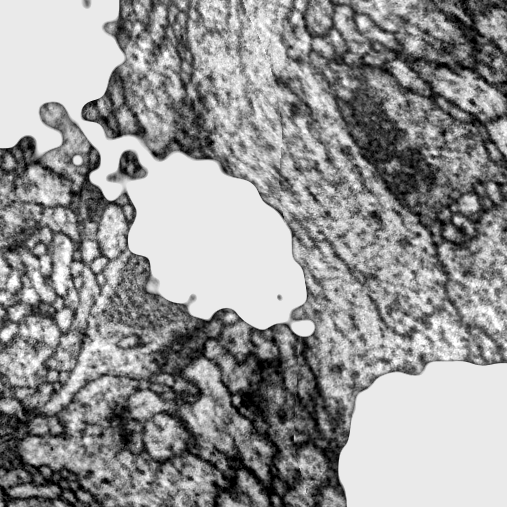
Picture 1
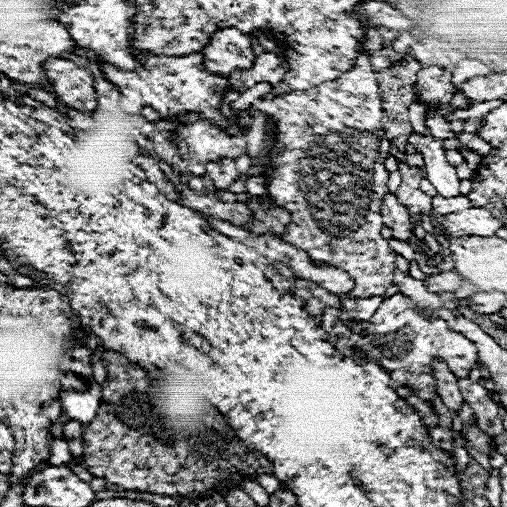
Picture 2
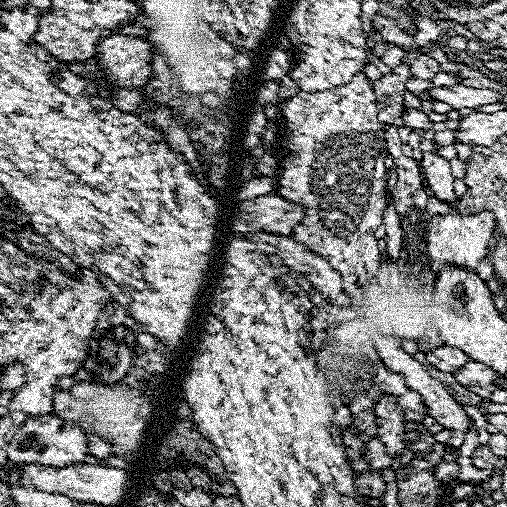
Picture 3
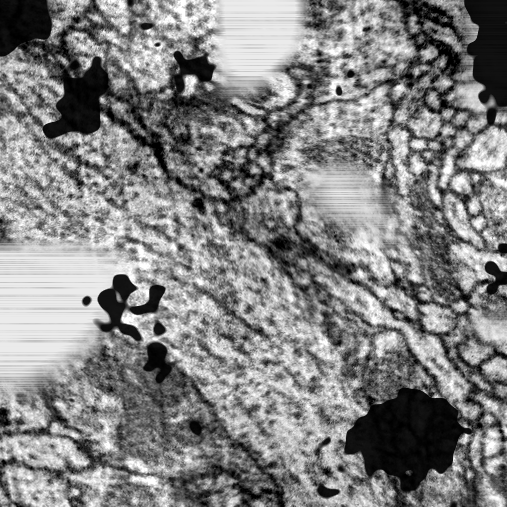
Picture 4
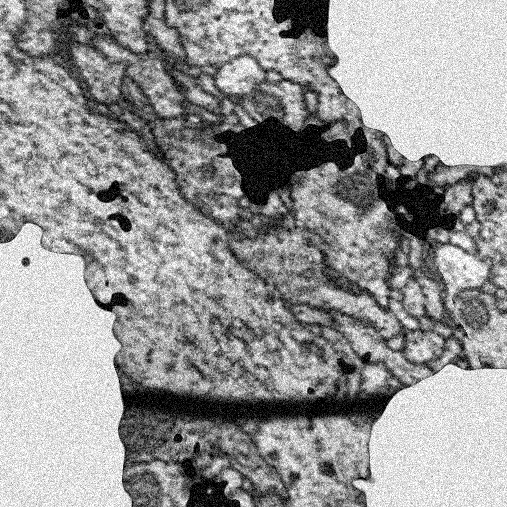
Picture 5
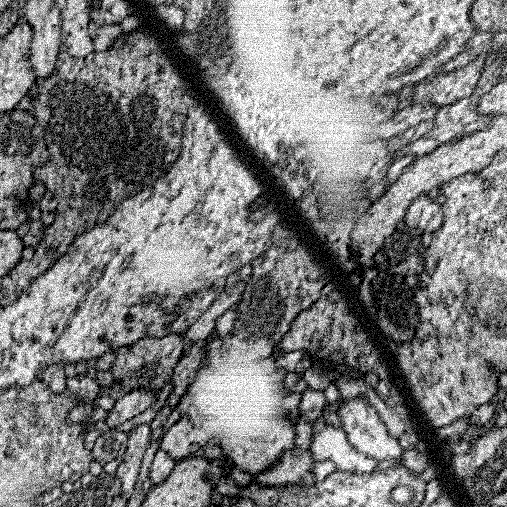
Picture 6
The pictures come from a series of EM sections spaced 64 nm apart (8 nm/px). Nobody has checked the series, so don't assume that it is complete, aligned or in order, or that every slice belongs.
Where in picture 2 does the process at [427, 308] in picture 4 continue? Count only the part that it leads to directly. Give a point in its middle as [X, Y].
[446, 282]

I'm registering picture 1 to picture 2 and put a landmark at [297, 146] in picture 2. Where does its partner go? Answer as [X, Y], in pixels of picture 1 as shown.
[169, 332]

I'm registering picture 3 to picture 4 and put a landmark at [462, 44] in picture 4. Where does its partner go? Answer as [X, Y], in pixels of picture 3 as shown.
[428, 54]

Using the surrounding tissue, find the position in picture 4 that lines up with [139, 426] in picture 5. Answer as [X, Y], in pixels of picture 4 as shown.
[133, 440]

